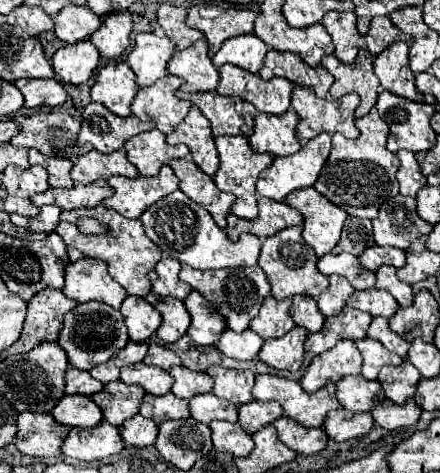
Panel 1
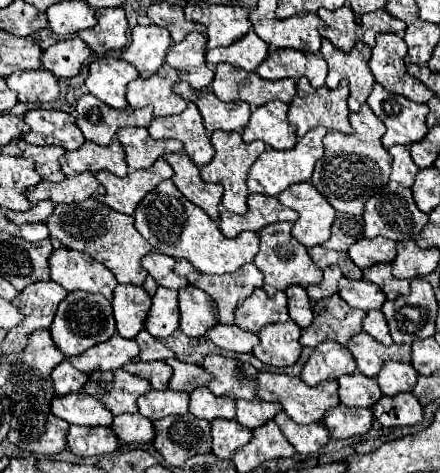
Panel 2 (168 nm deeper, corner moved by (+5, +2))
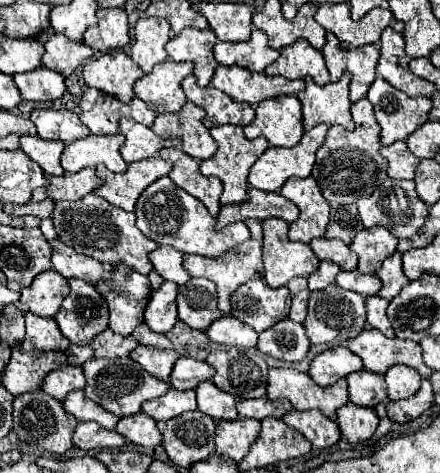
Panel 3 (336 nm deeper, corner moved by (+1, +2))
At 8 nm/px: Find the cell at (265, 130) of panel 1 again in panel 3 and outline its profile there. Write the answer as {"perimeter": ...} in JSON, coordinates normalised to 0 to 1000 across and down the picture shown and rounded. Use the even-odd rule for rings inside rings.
{"perimeter":[[[625,203],[580,228],[580,254],[552,271],[566,296],[602,288],[616,309],[675,309],[693,283],[684,216],[670,203]]]}

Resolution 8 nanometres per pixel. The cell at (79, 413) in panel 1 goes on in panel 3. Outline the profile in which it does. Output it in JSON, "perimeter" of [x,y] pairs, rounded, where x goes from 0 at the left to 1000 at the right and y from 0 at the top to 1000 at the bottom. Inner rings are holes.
{"perimeter":[[[189,825],[161,829],[161,833],[148,841],[143,863],[148,863],[148,871],[152,871],[157,879],[166,879],[175,892],[202,892],[202,888],[211,888],[211,892],[220,892],[220,896],[230,896],[234,905],[248,905],[248,909],[257,909],[261,896],[266,896],[266,888],[270,888],[270,879],[261,879],[261,875],[252,875],[252,871],[239,871],[225,854],[207,850],[202,841],[193,841]]]}

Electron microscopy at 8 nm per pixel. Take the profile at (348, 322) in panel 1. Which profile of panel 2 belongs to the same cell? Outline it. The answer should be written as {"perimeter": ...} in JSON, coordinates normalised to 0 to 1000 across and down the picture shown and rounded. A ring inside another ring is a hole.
{"perimeter":[[[770,622],[730,630],[730,638],[711,643],[711,681],[689,693],[684,727],[716,736],[730,723],[757,719],[784,732],[807,706],[820,702],[825,672],[830,660],[798,651]]]}

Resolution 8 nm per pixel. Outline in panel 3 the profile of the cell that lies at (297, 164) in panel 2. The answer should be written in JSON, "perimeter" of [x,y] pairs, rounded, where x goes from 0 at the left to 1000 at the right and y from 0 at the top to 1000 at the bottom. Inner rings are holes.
{"perimeter":[[[725,262],[716,266],[711,275],[693,279],[689,283],[689,296],[666,309],[666,313],[630,313],[630,309],[616,309],[607,313],[589,338],[575,347],[570,364],[566,364],[566,389],[584,402],[602,402],[602,406],[634,406],[639,393],[661,376],[661,372],[675,372],[675,376],[698,376],[711,359],[711,347],[716,347],[716,321],[730,313],[730,304],[739,300],[739,288],[743,288],[743,275],[748,266],[739,262]]]}

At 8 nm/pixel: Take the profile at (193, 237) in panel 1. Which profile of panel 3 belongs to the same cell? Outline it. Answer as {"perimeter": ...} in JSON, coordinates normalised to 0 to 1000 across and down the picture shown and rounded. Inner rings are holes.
{"perimeter":[[[384,372],[361,376],[320,410],[307,436],[307,452],[311,452],[311,482],[334,503],[343,503],[366,520],[389,520],[416,537],[502,545],[516,533],[534,529],[543,516],[552,516],[561,503],[570,503],[570,490],[557,478],[557,469],[534,469],[530,478],[516,478],[511,486],[493,490],[489,461],[475,452],[475,444],[448,419],[398,393]]]}

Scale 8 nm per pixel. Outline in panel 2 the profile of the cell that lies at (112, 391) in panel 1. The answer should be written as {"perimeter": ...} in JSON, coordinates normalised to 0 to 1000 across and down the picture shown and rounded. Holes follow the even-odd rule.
{"perimeter":[[[280,778],[202,791],[189,825],[239,854],[261,879],[280,871],[311,871],[311,841],[339,825],[339,808],[311,791],[293,791]]]}

